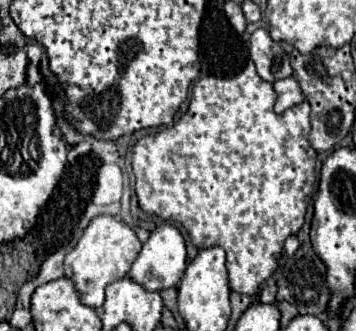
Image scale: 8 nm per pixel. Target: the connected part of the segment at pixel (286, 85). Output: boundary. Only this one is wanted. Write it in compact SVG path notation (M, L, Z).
M291 76L291 78L283 78L283 80L277 80L273 84L275 92L277 92L277 102L275 102L275 112L281 114L285 112L287 108L295 106L295 104L301 104L305 100L301 88L299 88L299 82Z

